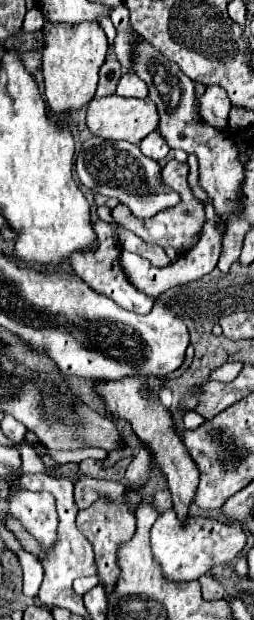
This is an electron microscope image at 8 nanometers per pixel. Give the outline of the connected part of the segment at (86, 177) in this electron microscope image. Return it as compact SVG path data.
M91 135L83 141L81 151L75 161L75 171L87 189L113 197L119 203L127 205L137 219L149 219L159 211L175 207L181 201L181 195L161 183L161 165L141 153L141 149L127 141L109 141L97 135Z

